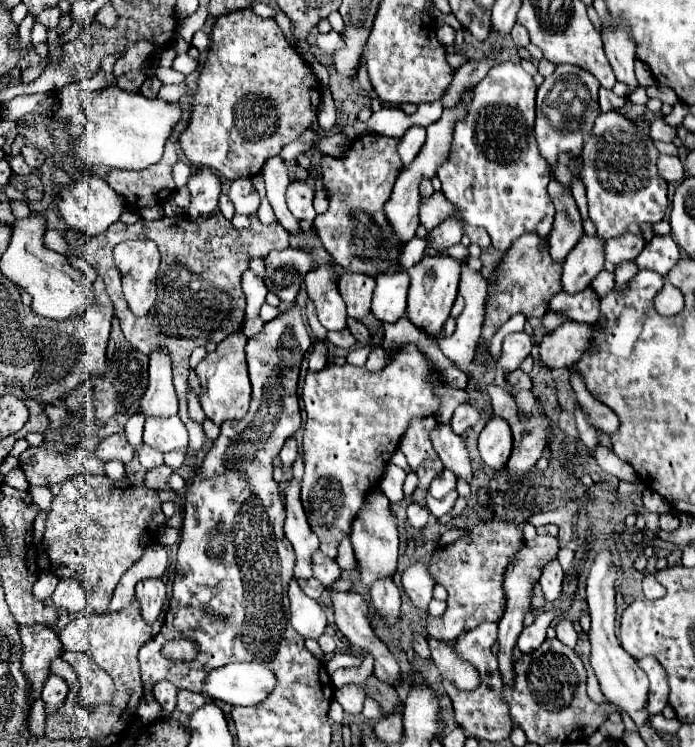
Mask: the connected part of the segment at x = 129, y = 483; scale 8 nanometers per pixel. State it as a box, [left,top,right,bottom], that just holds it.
[43,470,167,614]

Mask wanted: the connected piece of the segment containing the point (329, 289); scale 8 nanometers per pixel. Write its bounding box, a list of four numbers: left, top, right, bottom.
[305,264,347,330]

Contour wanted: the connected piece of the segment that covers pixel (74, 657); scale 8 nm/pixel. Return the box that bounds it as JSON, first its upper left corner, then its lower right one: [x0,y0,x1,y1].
[63,652,113,710]

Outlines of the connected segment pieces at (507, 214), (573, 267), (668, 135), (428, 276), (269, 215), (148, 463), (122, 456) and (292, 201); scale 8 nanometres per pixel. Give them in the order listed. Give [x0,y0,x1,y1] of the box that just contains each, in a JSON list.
[[427,62,555,252],[563,236,603,294],[649,118,677,142],[407,254,461,336],[257,198,277,224],[137,444,163,470],[95,434,135,464],[287,180,317,222]]

